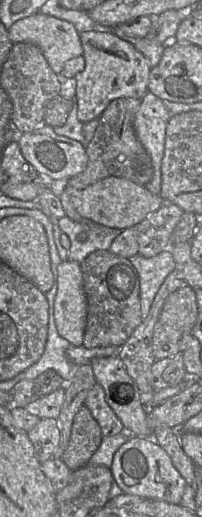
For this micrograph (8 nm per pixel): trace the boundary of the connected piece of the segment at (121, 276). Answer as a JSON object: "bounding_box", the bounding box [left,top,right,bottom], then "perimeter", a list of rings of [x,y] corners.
{"bounding_box":[81,250,143,347],"perimeter":[[[97,250],[81,263],[87,297],[87,324],[83,347],[121,347],[143,321],[141,316],[139,274],[128,258],[110,250]]]}

